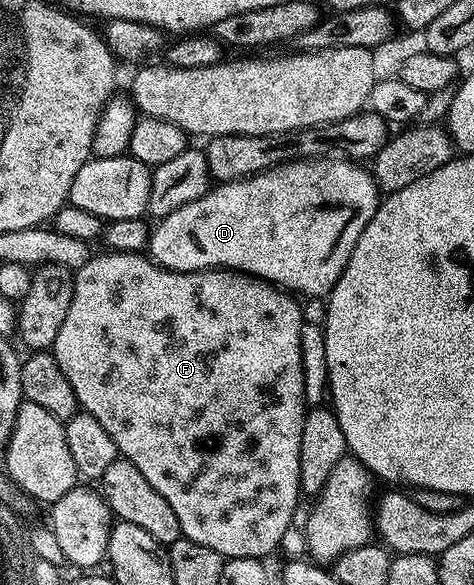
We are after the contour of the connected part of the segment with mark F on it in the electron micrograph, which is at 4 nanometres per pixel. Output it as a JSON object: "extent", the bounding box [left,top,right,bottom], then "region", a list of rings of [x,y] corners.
{"extent":[50,252,306,559],"region":[[[97,252],[82,268],[75,270],[74,295],[70,303],[70,311],[66,311],[66,319],[62,319],[62,327],[58,327],[58,339],[54,339],[50,350],[58,359],[58,367],[62,367],[62,375],[66,375],[66,379],[70,379],[70,387],[74,387],[74,395],[78,399],[80,409],[85,413],[94,415],[94,419],[98,419],[98,423],[102,423],[102,427],[106,427],[106,431],[110,434],[110,439],[114,439],[117,454],[126,458],[130,463],[134,463],[134,467],[138,467],[138,471],[142,471],[142,475],[146,478],[146,483],[150,483],[150,487],[154,487],[154,491],[158,491],[158,495],[162,495],[162,499],[166,499],[166,503],[170,503],[170,508],[173,509],[174,515],[178,515],[178,527],[181,534],[186,539],[190,539],[194,543],[202,543],[202,547],[210,547],[210,551],[218,551],[218,555],[225,559],[229,557],[267,558],[267,553],[274,552],[279,547],[280,540],[287,535],[288,528],[292,525],[292,516],[296,513],[296,504],[302,499],[299,483],[299,452],[301,450],[306,404],[304,398],[302,347],[299,345],[299,339],[302,336],[302,327],[306,322],[306,316],[300,310],[299,303],[296,302],[299,300],[291,292],[273,285],[270,281],[261,281],[258,277],[245,275],[239,271],[229,271],[227,269],[170,271],[166,267],[162,267],[157,261],[153,261],[151,257],[143,252],[103,252]]]}

